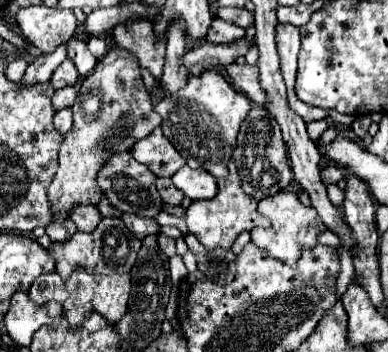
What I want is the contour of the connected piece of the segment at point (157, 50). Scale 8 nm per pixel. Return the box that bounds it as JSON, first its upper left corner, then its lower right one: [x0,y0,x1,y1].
[113,20,165,80]

